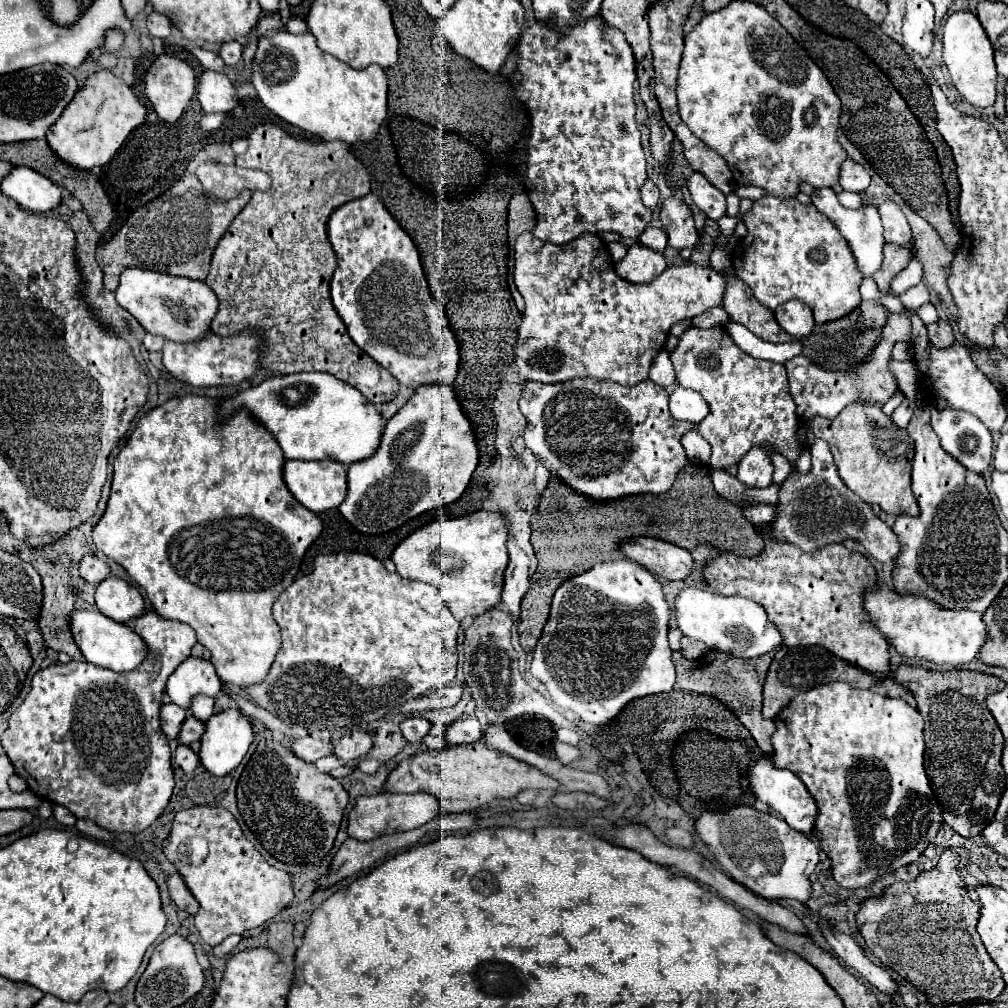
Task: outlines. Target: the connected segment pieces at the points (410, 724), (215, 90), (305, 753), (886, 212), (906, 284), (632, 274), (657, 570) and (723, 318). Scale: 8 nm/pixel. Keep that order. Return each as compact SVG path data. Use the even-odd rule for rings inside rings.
M414 716L414 718L406 718L402 724L400 724L400 730L404 734L404 738L408 742L416 742L420 738L424 738L428 732L430 732L430 722L426 718L420 718L420 716Z
M204 70L198 80L198 100L204 114L226 112L238 104L236 90L226 74Z
M304 736L304 738L294 738L288 748L292 750L292 754L304 762L316 762L322 756L328 756L334 752L334 744L332 742L322 742L322 740L314 740L312 736Z
M884 202L878 206L878 214L882 218L884 240L888 243L904 244L911 243L914 248L914 237L904 212L896 206L896 202Z
M912 258L912 262L908 264L908 268L904 268L904 270L892 280L890 292L892 292L894 296L900 296L900 294L904 294L908 288L916 286L920 280L922 280L922 266L920 266L920 262L918 262L916 258Z
M634 244L628 254L614 264L616 274L628 282L650 282L656 276L662 274L662 270L666 268L666 260L660 252L654 252L650 248L644 248L640 244Z
M634 538L622 544L622 552L664 580L686 580L696 570L688 550L654 538Z
M710 308L708 312L692 318L692 326L698 326L698 328L722 326L722 324L728 324L728 322L730 322L730 318L728 318L728 314L722 308Z

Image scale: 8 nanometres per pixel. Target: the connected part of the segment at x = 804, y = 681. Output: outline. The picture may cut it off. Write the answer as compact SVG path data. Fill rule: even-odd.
M782 646L770 668L768 668L768 676L766 676L766 684L764 684L764 700L762 700L762 716L764 718L774 718L796 694L810 690L814 686L820 684L828 684L834 680L842 680L848 682L856 688L872 688L874 684L880 682L878 676L872 676L872 672L864 672L862 668L856 668L852 664L848 664L846 660L840 660L836 656L832 656L832 652L828 652L826 648L820 646L812 646L812 648L788 648Z

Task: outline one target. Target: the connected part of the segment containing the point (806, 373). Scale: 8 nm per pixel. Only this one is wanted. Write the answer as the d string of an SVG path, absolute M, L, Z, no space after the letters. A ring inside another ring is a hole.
M890 314L888 322L884 324L880 332L880 340L876 340L876 348L872 348L872 356L860 368L852 368L852 372L832 372L826 366L818 366L814 360L808 360L808 356L794 356L784 362L788 370L788 382L790 382L790 394L796 402L798 416L802 420L810 420L812 416L824 416L824 418L836 418L842 408L862 402L862 404L880 404L896 392L896 378L888 370L888 360L894 342L908 342L912 338L910 328L910 316L908 314Z

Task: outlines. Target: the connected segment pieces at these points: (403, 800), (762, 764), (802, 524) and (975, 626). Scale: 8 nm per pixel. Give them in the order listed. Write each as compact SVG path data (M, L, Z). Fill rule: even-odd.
M376 794L360 796L348 818L348 836L356 840L372 840L384 834L414 830L432 820L440 812L438 800L432 794Z
M766 754L758 758L750 768L748 768L748 778L750 778L750 788L754 796L762 802L766 802L772 810L776 810L794 830L800 830L804 834L814 832L814 822L818 816L818 806L812 798L812 794L806 790L804 782L790 770L780 770L772 764L772 756Z
M816 440L810 446L812 454L812 468L810 472L794 472L788 476L778 492L776 516L762 528L756 528L760 534L770 534L774 542L790 542L796 544L802 552L816 552L830 544L842 544L844 540L858 540L864 544L866 552L878 562L892 562L898 552L900 544L896 534L872 512L870 504L860 500L846 484L840 480L830 448L824 440Z
M884 584L876 586L876 592L864 596L864 608L872 616L872 622L884 632L888 642L906 658L924 658L938 664L968 664L974 660L986 642L986 626L980 612L970 610L944 610L920 596L900 596L898 592L886 588Z

